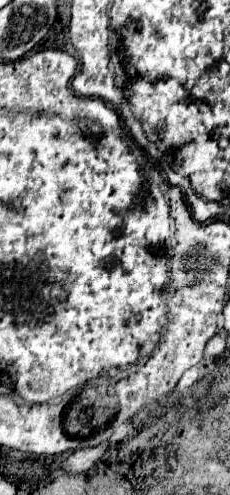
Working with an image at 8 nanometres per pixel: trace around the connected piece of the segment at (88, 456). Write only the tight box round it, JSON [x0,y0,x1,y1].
[61,444,107,474]

